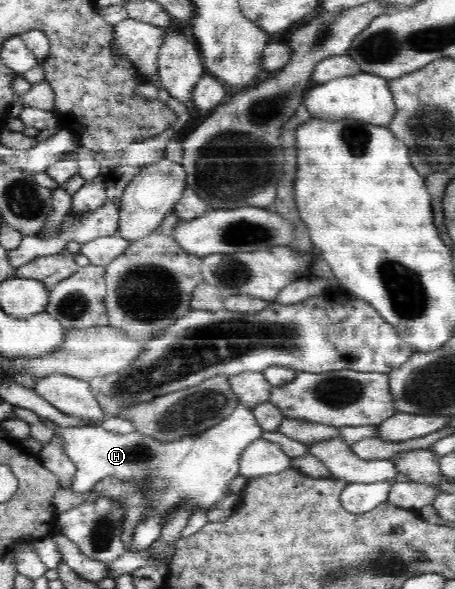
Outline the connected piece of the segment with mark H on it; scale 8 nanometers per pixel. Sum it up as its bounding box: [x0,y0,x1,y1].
[48,405,262,553]

